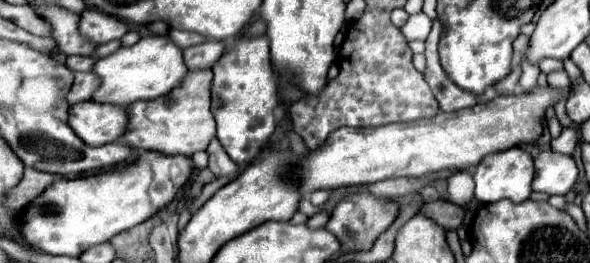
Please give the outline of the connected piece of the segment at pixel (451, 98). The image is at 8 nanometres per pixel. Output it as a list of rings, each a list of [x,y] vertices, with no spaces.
[[[436,20],[432,24],[432,32],[426,38],[426,72],[424,72],[424,78],[426,78],[432,94],[436,96],[442,112],[454,112],[454,110],[476,106],[478,104],[478,96],[458,88],[448,78],[444,68],[440,66],[440,60],[438,60],[438,38],[440,38],[440,32],[442,32],[442,24]]]

